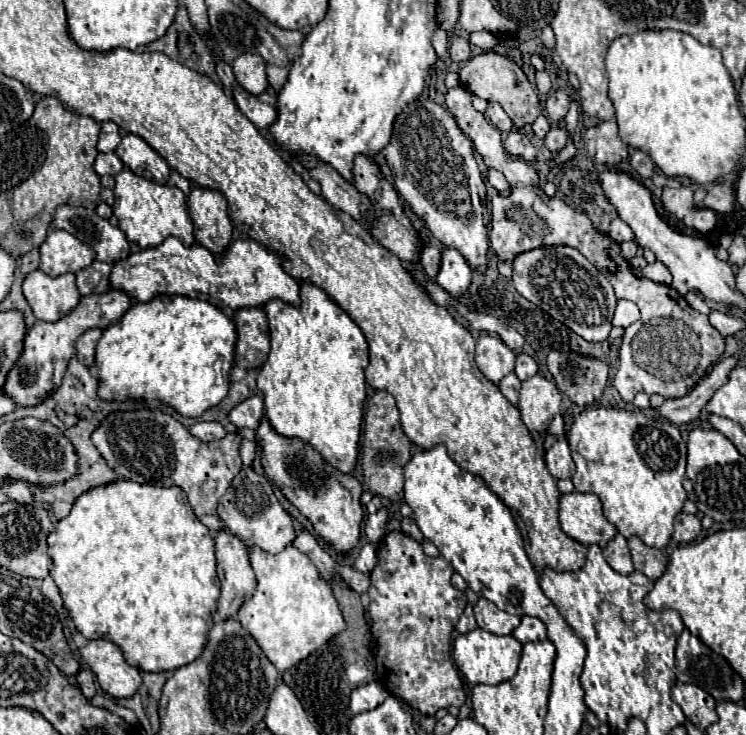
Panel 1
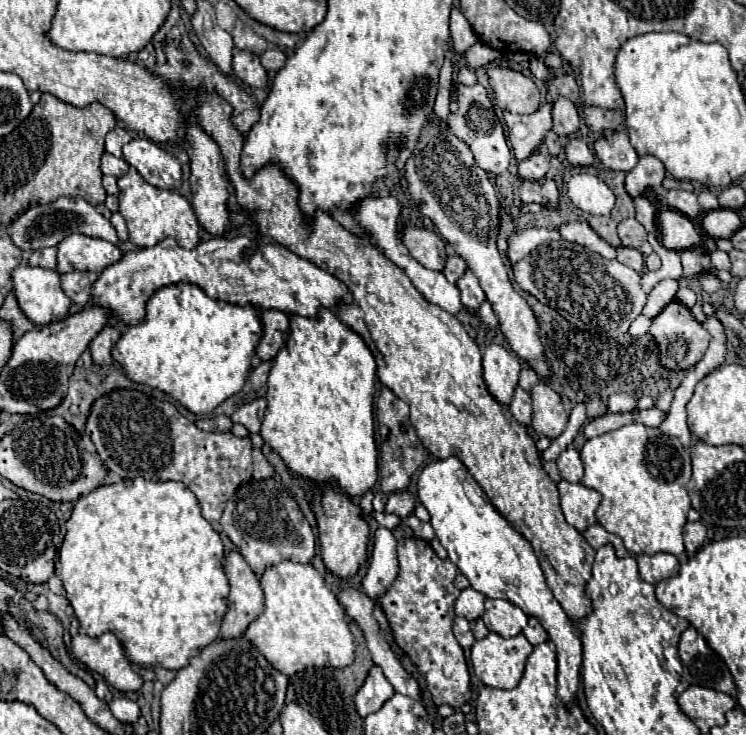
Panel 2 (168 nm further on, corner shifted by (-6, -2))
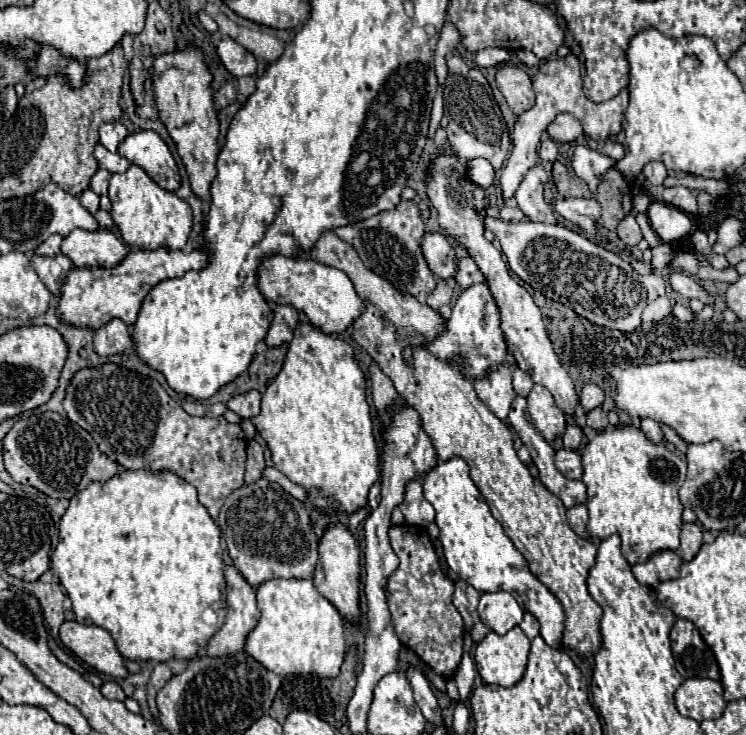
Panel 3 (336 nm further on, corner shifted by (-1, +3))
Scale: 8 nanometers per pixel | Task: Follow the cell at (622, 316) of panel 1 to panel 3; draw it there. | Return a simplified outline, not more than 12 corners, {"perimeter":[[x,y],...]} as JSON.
{"perimeter":[[670,243],[652,247],[652,267],[660,269],[672,261]]}

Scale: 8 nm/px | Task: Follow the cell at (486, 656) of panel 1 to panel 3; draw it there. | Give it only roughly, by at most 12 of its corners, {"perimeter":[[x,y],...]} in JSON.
{"perimeter":[[520,627],[476,645],[486,683],[512,687],[526,671],[530,639]]}

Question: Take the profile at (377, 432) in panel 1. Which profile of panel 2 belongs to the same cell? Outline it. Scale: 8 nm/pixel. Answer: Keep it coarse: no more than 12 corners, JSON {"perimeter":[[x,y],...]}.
{"perimeter":[[389,388],[377,400],[379,488],[403,492],[425,448],[409,406]]}

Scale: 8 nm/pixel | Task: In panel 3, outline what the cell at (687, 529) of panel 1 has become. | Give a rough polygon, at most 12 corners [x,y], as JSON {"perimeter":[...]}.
{"perimeter":[[684,523],[676,553],[690,561],[702,545],[702,529]]}

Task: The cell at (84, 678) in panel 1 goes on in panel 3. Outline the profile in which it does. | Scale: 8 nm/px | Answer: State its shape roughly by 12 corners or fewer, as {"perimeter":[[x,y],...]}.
{"perimeter":[[116,681],[102,685],[106,699],[126,701],[122,687]]}

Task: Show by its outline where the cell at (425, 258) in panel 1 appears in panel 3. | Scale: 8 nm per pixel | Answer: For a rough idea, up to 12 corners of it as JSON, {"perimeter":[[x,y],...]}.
{"perimeter":[[472,257],[458,261],[456,283],[468,289],[476,283],[484,283]]}

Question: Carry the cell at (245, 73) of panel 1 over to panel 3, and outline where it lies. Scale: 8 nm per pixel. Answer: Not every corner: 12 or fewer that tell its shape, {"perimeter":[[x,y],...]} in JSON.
{"perimeter":[[224,37],[216,53],[234,77],[254,75],[256,59]]}

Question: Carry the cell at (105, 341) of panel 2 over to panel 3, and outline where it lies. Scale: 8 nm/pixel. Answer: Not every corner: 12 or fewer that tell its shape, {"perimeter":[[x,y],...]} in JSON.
{"perimeter":[[112,319],[94,333],[98,355],[134,347],[130,327]]}

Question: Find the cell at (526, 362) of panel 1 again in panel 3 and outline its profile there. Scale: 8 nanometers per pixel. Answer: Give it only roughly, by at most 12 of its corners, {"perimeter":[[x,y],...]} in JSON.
{"perimeter":[[514,369],[516,395],[528,397],[534,381],[526,371]]}

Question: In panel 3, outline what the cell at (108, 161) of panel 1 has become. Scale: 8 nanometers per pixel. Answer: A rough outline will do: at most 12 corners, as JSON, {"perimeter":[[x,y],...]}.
{"perimeter":[[104,145],[94,147],[98,165],[110,173],[124,173],[132,163]]}

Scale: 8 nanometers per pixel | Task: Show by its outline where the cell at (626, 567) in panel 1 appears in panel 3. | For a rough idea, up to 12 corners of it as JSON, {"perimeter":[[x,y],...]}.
{"perimeter":[[584,503],[566,509],[570,527],[580,537],[586,531],[588,513]]}

